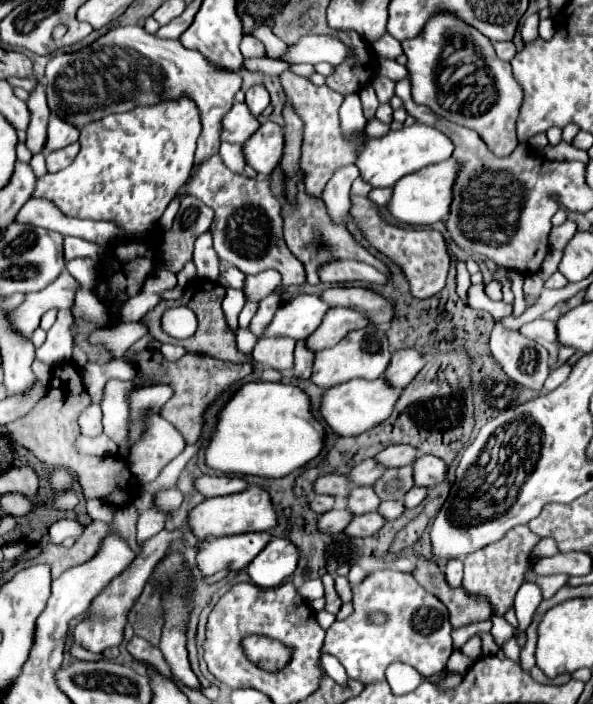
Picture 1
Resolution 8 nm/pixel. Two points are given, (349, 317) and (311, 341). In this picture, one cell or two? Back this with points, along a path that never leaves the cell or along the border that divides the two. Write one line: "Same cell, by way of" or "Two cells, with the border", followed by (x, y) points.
Same cell, by way of (330, 326)

